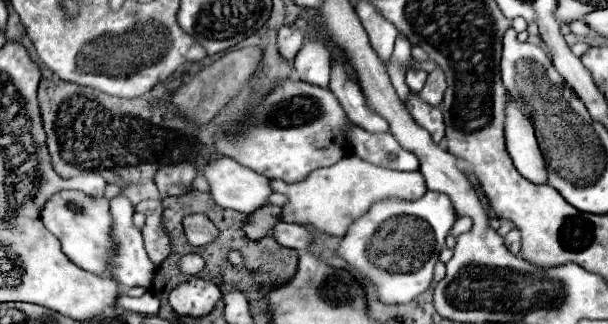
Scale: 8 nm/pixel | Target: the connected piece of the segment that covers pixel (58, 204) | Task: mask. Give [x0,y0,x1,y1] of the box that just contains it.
[40,190,112,274]

